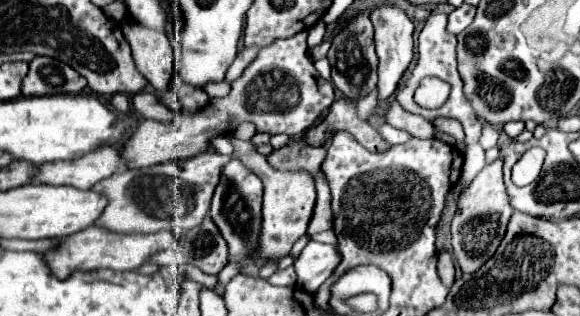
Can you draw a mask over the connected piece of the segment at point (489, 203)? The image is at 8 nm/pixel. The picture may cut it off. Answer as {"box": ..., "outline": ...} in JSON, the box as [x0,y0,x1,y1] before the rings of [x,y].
{"box":[450,160,512,274],"outline":[[[502,160],[484,166],[480,174],[470,182],[470,186],[464,190],[464,194],[458,200],[456,216],[452,218],[450,230],[452,230],[452,250],[456,256],[458,266],[464,274],[476,272],[488,258],[492,258],[492,244],[494,252],[498,244],[504,238],[508,218],[512,216],[512,208],[508,202],[508,194],[502,182]]]}

